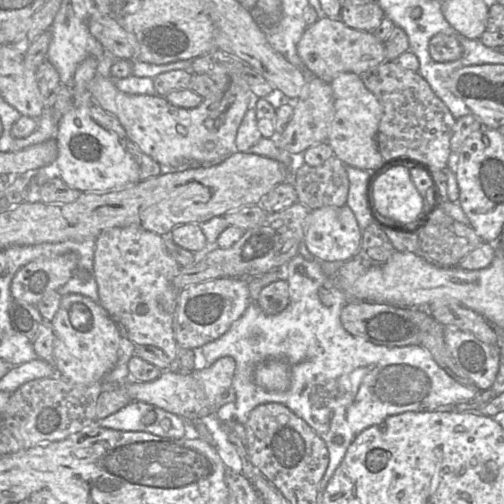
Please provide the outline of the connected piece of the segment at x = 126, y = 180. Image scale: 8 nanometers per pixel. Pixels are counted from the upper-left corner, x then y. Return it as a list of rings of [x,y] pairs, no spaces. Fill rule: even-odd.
[[[94,57],[86,58],[78,66],[70,85],[72,108],[63,115],[57,124],[56,142],[58,157],[56,165],[60,178],[72,189],[80,192],[89,190],[119,191],[139,183],[140,170],[137,162],[129,154],[114,132],[99,126],[91,117],[90,101],[94,99],[89,85],[97,73],[98,61]]]

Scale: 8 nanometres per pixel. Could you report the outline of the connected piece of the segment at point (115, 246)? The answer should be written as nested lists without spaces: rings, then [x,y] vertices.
[[[132,226],[112,228],[103,231],[96,239],[93,269],[99,304],[117,324],[121,335],[136,346],[153,345],[161,349],[172,362],[175,362],[178,352],[173,320],[180,293],[180,290],[173,285],[173,280],[180,268],[168,252],[163,237],[142,228]]]

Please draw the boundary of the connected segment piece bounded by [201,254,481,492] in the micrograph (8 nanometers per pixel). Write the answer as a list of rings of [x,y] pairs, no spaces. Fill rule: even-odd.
[[[297,254],[295,257],[293,257],[291,260],[287,262],[285,265],[285,280],[289,284],[289,304],[287,307],[279,314],[276,315],[267,315],[265,314],[259,305],[257,304],[257,301],[251,301],[249,306],[247,307],[244,314],[235,321],[230,329],[223,334],[218,339],[209,342],[201,347],[201,351],[206,359],[207,367],[212,365],[215,361],[217,361],[221,357],[231,357],[236,362],[236,370],[233,377],[233,388],[236,393],[236,400],[234,403],[228,403],[220,407],[217,412],[215,413],[215,416],[220,420],[220,422],[234,420],[240,424],[245,424],[249,418],[249,415],[251,411],[256,408],[259,405],[266,404],[266,403],[280,403],[288,407],[293,413],[295,413],[298,417],[303,419],[315,432],[316,434],[324,441],[324,443],[327,446],[328,452],[329,452],[329,464],[325,471],[325,474],[320,481],[318,485],[318,492],[325,491],[328,482],[332,478],[334,472],[338,468],[338,466],[341,464],[342,460],[344,459],[344,456],[346,454],[346,451],[349,447],[349,445],[353,442],[355,437],[361,433],[363,430],[382,423],[387,417],[401,414],[404,412],[426,412],[426,411],[436,411],[440,409],[443,406],[455,406],[459,402],[465,402],[469,401],[475,396],[481,392],[479,390],[475,389],[469,389],[457,381],[455,381],[452,377],[450,377],[433,359],[431,353],[425,349],[421,345],[408,345],[403,347],[386,347],[382,345],[376,345],[373,344],[363,338],[355,337],[348,333],[341,324],[340,314],[343,309],[343,307],[348,304],[348,296],[341,291],[339,288],[332,287],[329,289],[329,292],[333,296],[333,304],[331,306],[325,306],[321,303],[319,298],[319,289],[323,287],[324,283],[326,282],[327,277],[334,276],[337,271],[346,263],[347,261],[333,261],[333,262],[326,262],[322,261],[320,259],[314,259],[314,260],[306,260],[299,254]],[[268,359],[283,359],[285,360],[292,369],[292,382],[288,390],[284,392],[272,392],[267,391],[263,389],[262,387],[255,384],[253,379],[253,373],[257,365],[260,363],[268,360]],[[335,436],[341,436],[343,438],[343,442],[339,445],[335,444],[333,442],[333,439]]]

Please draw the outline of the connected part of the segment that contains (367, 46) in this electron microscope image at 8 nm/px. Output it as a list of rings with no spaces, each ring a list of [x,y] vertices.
[[[328,16],[318,19],[306,28],[297,44],[297,53],[314,76],[329,82],[341,73],[352,72],[360,75],[386,61],[384,42],[373,32],[350,28],[339,18]]]

